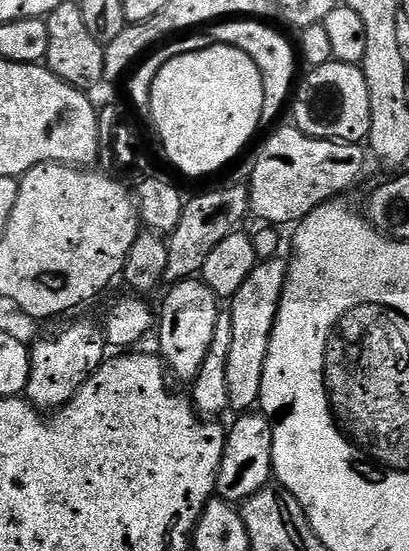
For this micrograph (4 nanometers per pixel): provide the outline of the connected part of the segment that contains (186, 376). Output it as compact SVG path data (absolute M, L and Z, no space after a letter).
M200 278L179 280L170 288L173 289L166 294L165 301L161 304L161 312L159 308L159 323L155 328L157 344L161 347L159 355L165 361L166 369L174 377L177 375L179 379L185 380L185 382L191 382L199 374L199 366L203 366L203 358L207 358L207 350L211 350L211 338L215 338L215 322L222 309L217 305L219 304L217 295Z

